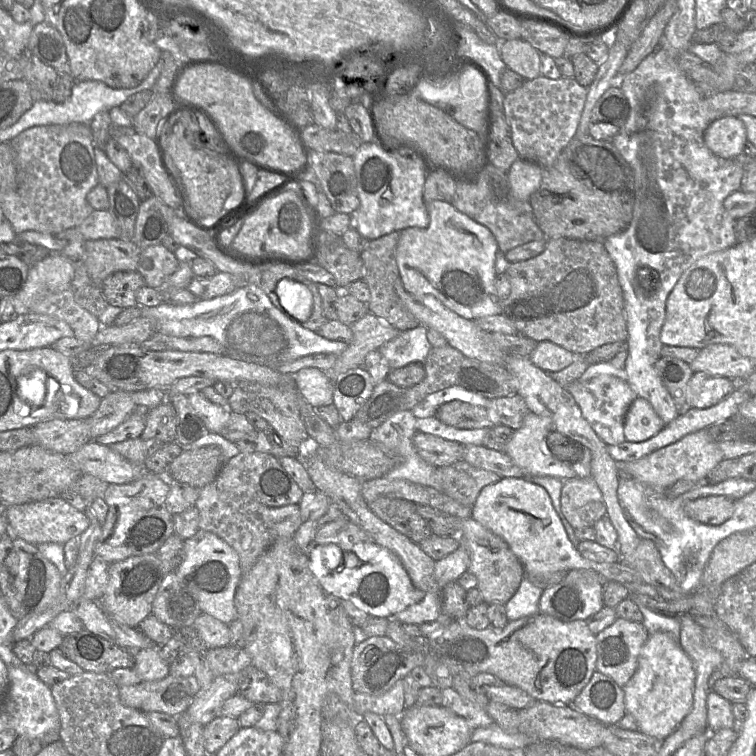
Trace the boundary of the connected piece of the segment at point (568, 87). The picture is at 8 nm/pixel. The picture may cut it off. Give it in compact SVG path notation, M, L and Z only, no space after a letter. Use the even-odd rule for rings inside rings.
M542 75L526 80L519 88L506 93L505 116L520 159L536 163L542 168L552 166L576 134L587 93L588 89L574 78L562 76L550 79Z

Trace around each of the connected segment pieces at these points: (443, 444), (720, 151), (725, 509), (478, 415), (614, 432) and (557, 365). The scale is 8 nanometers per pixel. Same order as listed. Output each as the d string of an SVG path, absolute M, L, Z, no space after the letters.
M416 432L413 445L418 455L434 467L447 467L463 460L464 445L435 435Z
M724 116L712 121L704 132L706 146L717 156L735 158L744 153L747 131L738 116Z
M709 496L687 501L684 505L686 515L692 520L707 524L720 525L731 518L735 500L726 496Z
M460 400L441 405L435 417L442 423L458 429L492 428L496 424L484 406L472 405Z
M599 375L588 381L575 380L565 388L579 406L584 419L606 445L617 445L626 441L624 418L637 397L626 380L610 375Z
M550 341L537 344L530 355L530 361L539 369L547 373L560 371L576 360L577 356L563 347Z

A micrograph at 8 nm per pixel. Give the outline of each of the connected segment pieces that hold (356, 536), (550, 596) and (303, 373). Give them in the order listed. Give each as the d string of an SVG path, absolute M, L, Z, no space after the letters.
M340 517L322 525L316 532L316 545L337 546L341 552L349 552L361 541L371 540L364 530L346 517Z
M571 570L559 584L543 589L539 612L563 622L587 620L604 607L604 582L593 570Z
M306 367L292 374L292 379L299 395L314 408L333 402L334 383L324 371Z

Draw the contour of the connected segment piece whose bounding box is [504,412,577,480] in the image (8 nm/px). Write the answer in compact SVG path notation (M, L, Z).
M528 412L520 428L514 430L504 453L524 472L525 477L549 476L561 480L577 477L575 468L555 458L546 443L552 420Z

